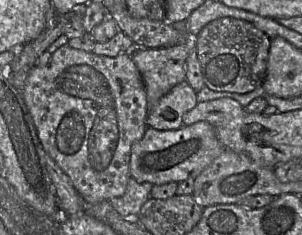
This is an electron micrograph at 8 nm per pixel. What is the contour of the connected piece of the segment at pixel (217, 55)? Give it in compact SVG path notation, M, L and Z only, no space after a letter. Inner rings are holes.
M231 17L216 19L196 36L196 52L205 86L217 92L246 94L261 87L271 39L252 23Z

